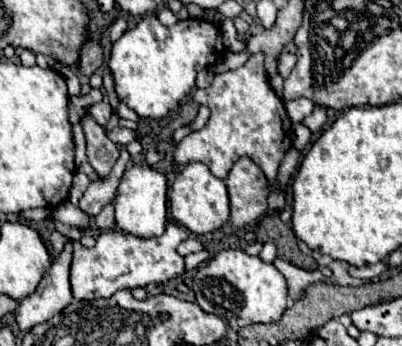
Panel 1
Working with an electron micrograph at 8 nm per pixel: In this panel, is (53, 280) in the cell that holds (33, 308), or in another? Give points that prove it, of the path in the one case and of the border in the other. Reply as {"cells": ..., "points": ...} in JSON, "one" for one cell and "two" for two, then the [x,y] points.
{"cells":"one","points":[[58,302]]}

